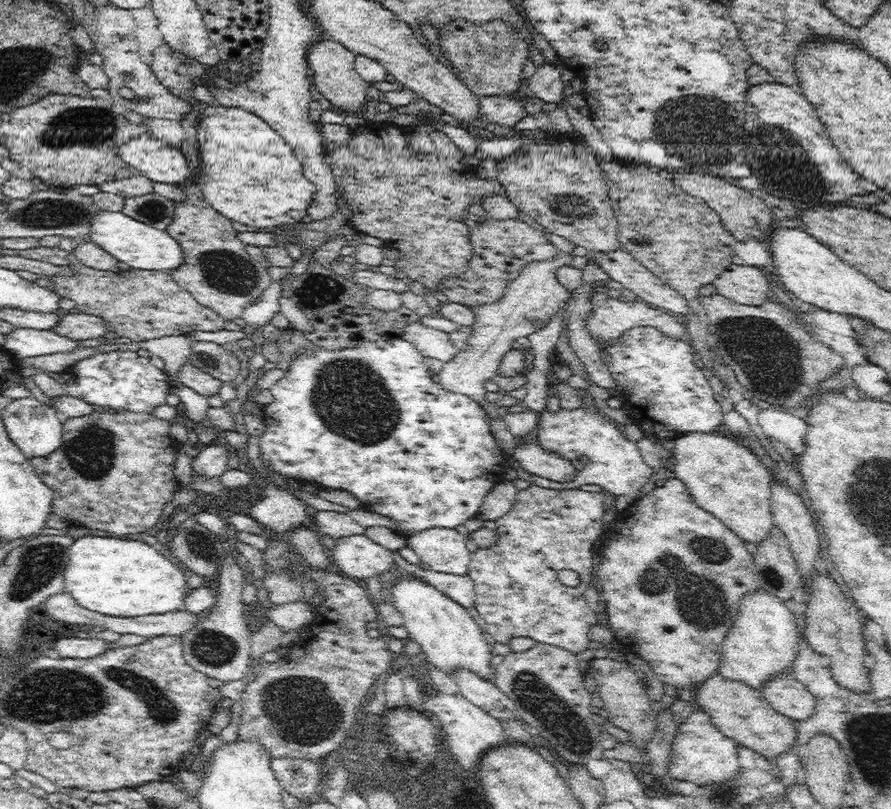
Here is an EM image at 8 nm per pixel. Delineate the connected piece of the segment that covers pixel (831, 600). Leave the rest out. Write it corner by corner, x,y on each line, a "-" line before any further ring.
827,571
818,572
818,576
810,582
810,598
800,615
801,632
818,656
828,656
831,675
836,683
856,693
871,691
869,669
865,666
867,651
863,622
864,616
856,602
844,596
842,588

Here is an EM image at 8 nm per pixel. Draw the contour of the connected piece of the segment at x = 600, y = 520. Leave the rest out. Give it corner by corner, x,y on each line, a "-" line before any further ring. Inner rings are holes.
532,484
528,488
519,490
515,494
515,499
512,508
500,518
495,520
498,525
496,531
496,540
486,548
479,548
472,553
471,563
467,574
471,577
475,587
475,599
474,607
479,613
479,616
486,621
487,632
492,634
496,642
502,644
509,644
512,638
525,636
531,643
544,643
552,644
554,646
560,646
566,648
572,653
580,653
588,650
589,642
588,632
590,628
598,625
598,609
595,606
590,606
584,596
586,589
591,585
593,578
592,572
596,569
596,565
592,561
592,557
595,556
597,551
597,545
601,542
603,532
607,532
604,523
604,514
609,511
609,508
605,502
605,496
601,492
588,492
585,488
563,489
557,490
552,488
543,488
538,485
-
562,568
575,570
580,575
581,582
576,588
568,588
563,586
558,581
558,571

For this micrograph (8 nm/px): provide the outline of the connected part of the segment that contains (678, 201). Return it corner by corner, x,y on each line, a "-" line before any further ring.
611,159
606,162
600,161
603,168
605,183
609,189
609,199
615,214
615,219
619,224
619,242
626,248
639,263
642,263
654,276
658,277
663,283
674,287
686,300
689,308
687,323
685,323
686,338
694,348
694,352
700,354
704,367
712,370
712,342
714,336
708,336
709,326
707,312
700,299
698,290
705,284
714,282
724,270
732,264
732,257
735,255
732,246
735,245
734,238
727,232
722,225
722,221
716,213
706,204
704,199
688,194
683,188
678,188
672,184
672,180
666,180
664,170
656,170
644,164
634,164
628,166
624,162
616,162

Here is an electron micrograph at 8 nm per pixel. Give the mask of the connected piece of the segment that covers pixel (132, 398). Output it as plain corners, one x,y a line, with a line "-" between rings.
132,350
97,353
78,361
66,371
75,380
64,384
65,394
108,410
124,409
153,414
157,406
166,404
166,396
172,390
166,373
152,365
148,357
139,356

